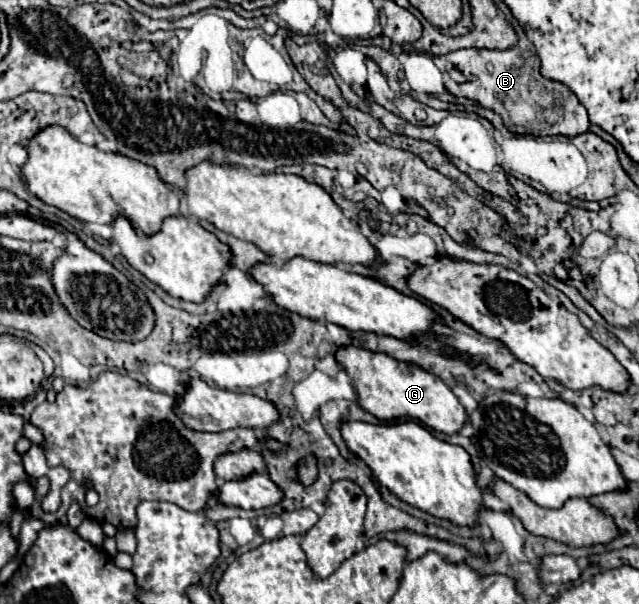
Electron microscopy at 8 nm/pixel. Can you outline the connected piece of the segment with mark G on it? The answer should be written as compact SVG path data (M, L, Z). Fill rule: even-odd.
M344 347L336 353L338 363L354 381L358 391L358 403L362 409L378 417L380 421L394 419L414 419L434 431L454 435L468 421L466 409L460 405L458 397L448 385L436 375L404 361L396 361L384 353L372 353L360 347Z

